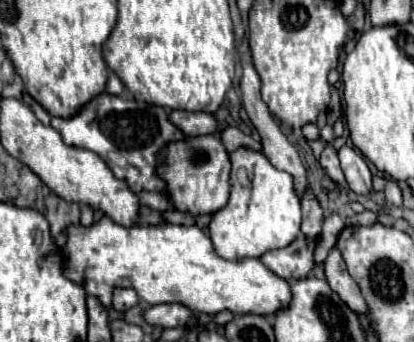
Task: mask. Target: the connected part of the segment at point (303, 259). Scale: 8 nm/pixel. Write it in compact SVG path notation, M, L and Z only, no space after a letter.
M321 235L309 239L309 237L297 237L297 241L293 241L291 245L287 245L285 249L275 249L273 253L265 253L265 257L261 257L261 261L273 269L273 273L277 273L279 277L285 277L287 281L297 281L307 277L313 267L313 255L315 249L321 243Z

